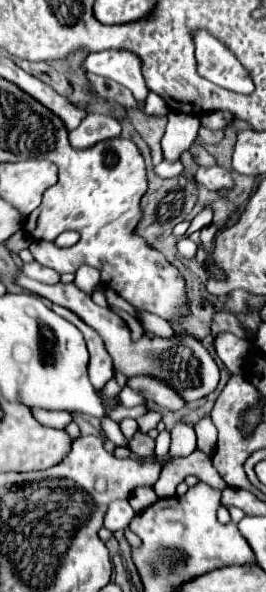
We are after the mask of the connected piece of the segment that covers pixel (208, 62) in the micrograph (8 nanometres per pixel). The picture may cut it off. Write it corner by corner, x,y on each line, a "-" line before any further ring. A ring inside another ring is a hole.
195,31
193,35
197,73
201,77
225,89
243,89
249,83
249,71
217,37
207,31

